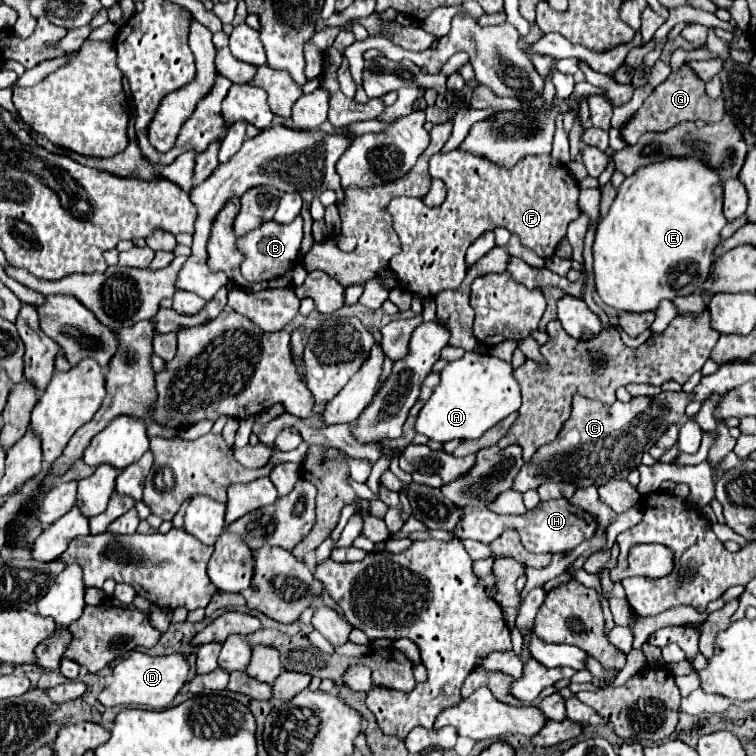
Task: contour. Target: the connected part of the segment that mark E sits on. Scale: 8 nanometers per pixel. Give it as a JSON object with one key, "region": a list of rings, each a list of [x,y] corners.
{"region":[[[696,149],[686,159],[666,159],[654,167],[644,167],[618,189],[608,215],[598,223],[592,247],[596,291],[608,307],[630,313],[654,311],[662,299],[696,293],[706,279],[720,231],[728,221],[722,215],[722,181],[716,171],[704,167],[700,155],[702,151]]]}

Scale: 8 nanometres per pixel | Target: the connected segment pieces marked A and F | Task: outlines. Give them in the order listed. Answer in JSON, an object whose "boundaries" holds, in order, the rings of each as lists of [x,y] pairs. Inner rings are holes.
{"boundaries":[[[[464,353],[462,359],[448,363],[440,373],[440,383],[434,389],[430,401],[426,403],[414,423],[414,431],[426,435],[432,441],[452,441],[452,439],[476,439],[482,437],[490,427],[518,411],[520,407],[520,387],[512,377],[512,365],[500,361],[492,355]]],[[[458,148],[433,155],[428,171],[446,185],[446,201],[440,207],[430,209],[420,198],[402,196],[393,199],[386,208],[402,241],[402,251],[390,261],[390,269],[404,289],[414,289],[422,297],[434,297],[444,289],[460,287],[466,275],[466,249],[482,233],[506,227],[520,237],[522,245],[548,259],[566,235],[568,223],[580,215],[578,183],[550,155],[528,155],[514,167],[502,167]]]]}

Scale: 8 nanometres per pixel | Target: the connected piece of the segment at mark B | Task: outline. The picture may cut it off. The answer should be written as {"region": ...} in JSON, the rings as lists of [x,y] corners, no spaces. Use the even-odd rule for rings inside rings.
{"region":[[[302,217],[294,219],[294,223],[282,227],[280,223],[264,223],[258,227],[258,231],[250,231],[250,235],[244,235],[238,239],[238,247],[244,253],[244,263],[240,267],[242,277],[248,283],[260,283],[270,281],[278,275],[282,275],[286,269],[292,269],[298,259],[298,247],[302,241]]]}

